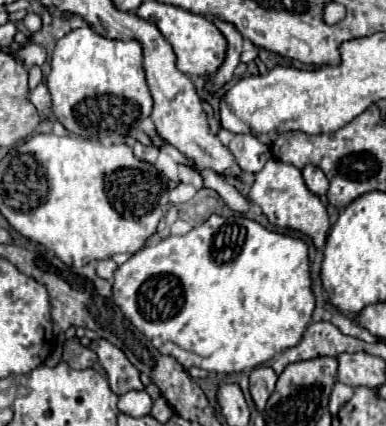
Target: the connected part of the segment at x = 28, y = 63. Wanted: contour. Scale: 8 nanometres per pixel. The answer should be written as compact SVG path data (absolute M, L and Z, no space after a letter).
M27 43L21 51L21 59L25 63L25 67L33 67L33 65L43 65L45 63L45 49L37 43Z

